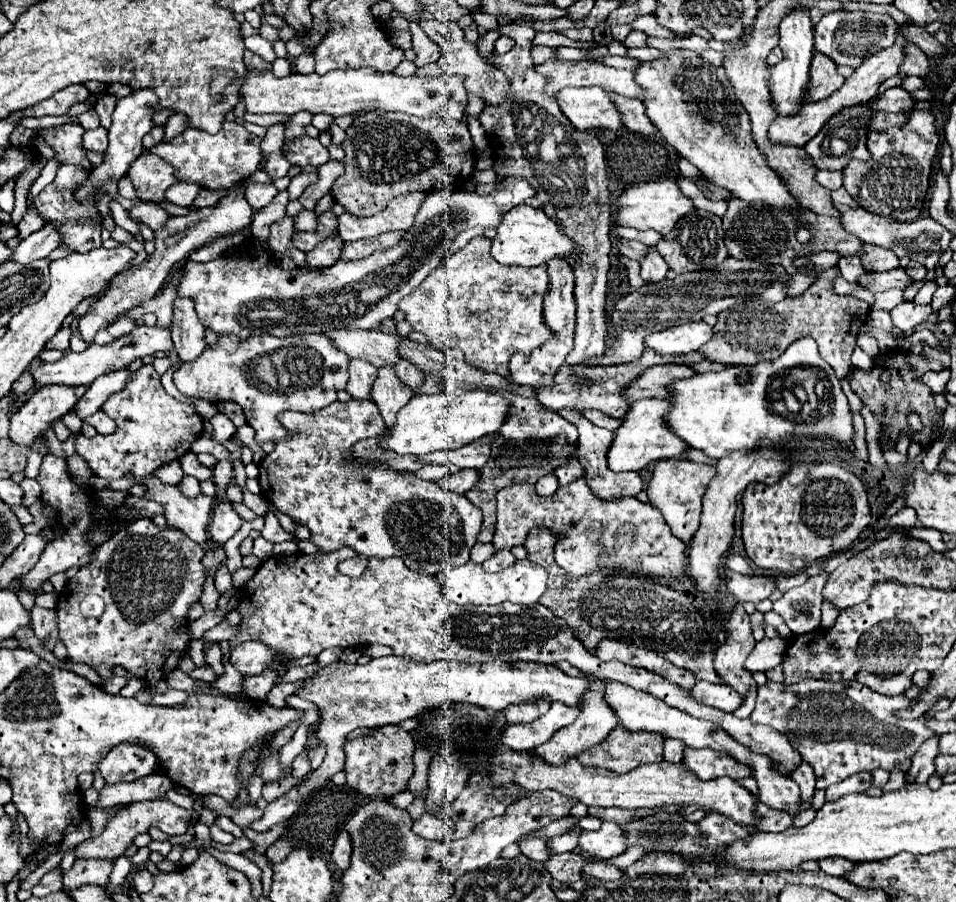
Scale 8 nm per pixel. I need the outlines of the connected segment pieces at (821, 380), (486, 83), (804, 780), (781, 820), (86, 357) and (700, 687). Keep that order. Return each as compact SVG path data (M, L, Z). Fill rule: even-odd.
M802 337L794 341L778 359L762 361L754 367L740 365L728 367L724 371L708 371L702 375L694 375L690 379L678 379L670 383L668 391L668 403L672 409L664 417L666 427L690 449L698 449L712 459L722 459L726 457L726 453L732 451L752 451L764 437L772 439L778 445L786 445L792 435L828 435L846 445L848 453L854 455L854 429L848 399L842 393L840 379L834 375L832 367L824 359L820 359L818 345L812 337ZM792 401L798 405L796 409L792 409Z
M422 19L420 27L428 35L428 39L434 41L440 47L440 59L438 59L440 69L444 73L448 73L448 75L462 75L468 93L474 93L474 95L482 97L490 105L498 105L498 103L502 103L508 97L508 93L510 93L510 81L508 81L508 77L504 73L498 73L498 69L494 69L492 65L488 65L484 59L480 59L480 55L476 51L476 45L472 45L470 41L466 41L464 31L458 27L456 21Z
M802 761L798 765L798 769L790 775L792 781L798 783L800 791L802 791L802 801L810 801L816 793L816 777L814 777L814 771L810 769L810 765L806 761Z
M758 803L758 809L754 809L754 813L758 813L758 829L764 833L782 833L792 825L794 819L788 813L764 811L764 803Z
M140 325L136 327L130 335L124 335L120 339L116 339L110 345L96 345L92 343L86 351L82 353L74 353L70 351L68 355L64 355L60 361L56 363L44 363L40 367L30 367L30 375L34 377L34 389L40 389L44 385L66 385L66 387L78 387L78 385L92 385L100 375L124 369L126 365L130 365L134 359L142 359L146 355L158 353L158 351L172 351L174 343L170 339L170 329L158 329L158 327L148 327L148 325Z
M698 681L698 685L692 689L692 695L700 703L716 707L726 713L736 711L744 703L744 699L738 697L738 693L734 693L734 689L730 689L728 685L714 685L714 683L706 683L706 681Z

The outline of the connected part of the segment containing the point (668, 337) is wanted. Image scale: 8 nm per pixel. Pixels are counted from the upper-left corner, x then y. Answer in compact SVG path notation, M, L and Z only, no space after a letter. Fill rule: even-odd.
M692 321L680 327L670 327L666 331L658 331L646 337L646 347L654 349L656 353L668 355L686 355L690 351L698 351L706 341L714 335L712 327L704 321Z

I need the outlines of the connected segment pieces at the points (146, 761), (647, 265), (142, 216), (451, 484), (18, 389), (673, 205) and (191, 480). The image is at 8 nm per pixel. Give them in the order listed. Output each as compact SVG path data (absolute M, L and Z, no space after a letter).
M132 743L116 745L98 763L98 771L102 773L106 783L136 781L154 773L154 767L156 767L154 753Z
M648 247L646 249L646 255L640 259L640 267L642 267L640 275L648 277L652 283L658 283L658 281L666 279L666 273L670 269L666 265L666 261L660 257L660 253L658 253L656 247Z
M140 203L136 207L130 209L130 215L140 221L140 223L146 223L152 231L158 231L162 229L162 225L170 219L170 215L166 211L162 211L158 205L154 203Z
M462 469L458 473L448 473L444 477L444 481L440 479L438 483L446 489L446 491L452 491L452 493L458 493L458 495L464 495L468 489L472 489L478 481L478 471L476 469Z
M24 373L22 379L18 379L18 381L14 383L14 389L10 389L10 393L12 393L14 399L18 399L18 397L22 397L24 393L28 393L30 389L32 389L32 377L30 377L28 373Z
M650 181L650 183L638 183L630 189L626 189L622 195L616 197L614 201L616 213L614 213L614 221L620 227L634 227L638 231L646 231L646 229L654 229L660 235L666 235L676 221L694 211L692 201L686 199L680 191L680 187L674 181Z
M184 475L182 481L180 481L176 487L182 491L184 497L198 497L198 495L200 495L200 483L198 483L196 477Z

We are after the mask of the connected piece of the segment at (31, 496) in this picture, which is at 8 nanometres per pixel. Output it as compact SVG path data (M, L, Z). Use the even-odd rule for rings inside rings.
M24 479L20 483L20 487L24 489L24 505L34 505L40 501L40 485L36 479Z

